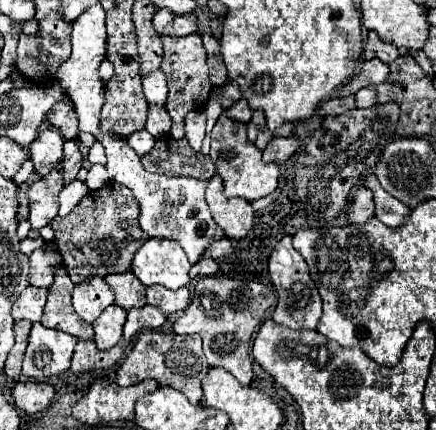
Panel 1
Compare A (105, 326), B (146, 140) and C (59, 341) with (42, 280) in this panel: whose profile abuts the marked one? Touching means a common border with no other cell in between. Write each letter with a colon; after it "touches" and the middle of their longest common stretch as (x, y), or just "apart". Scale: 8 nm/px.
A: apart
B: apart
C: apart

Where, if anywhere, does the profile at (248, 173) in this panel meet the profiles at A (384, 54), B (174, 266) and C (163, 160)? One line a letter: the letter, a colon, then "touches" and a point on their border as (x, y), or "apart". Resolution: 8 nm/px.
A: apart
B: apart
C: touches (213, 163)

